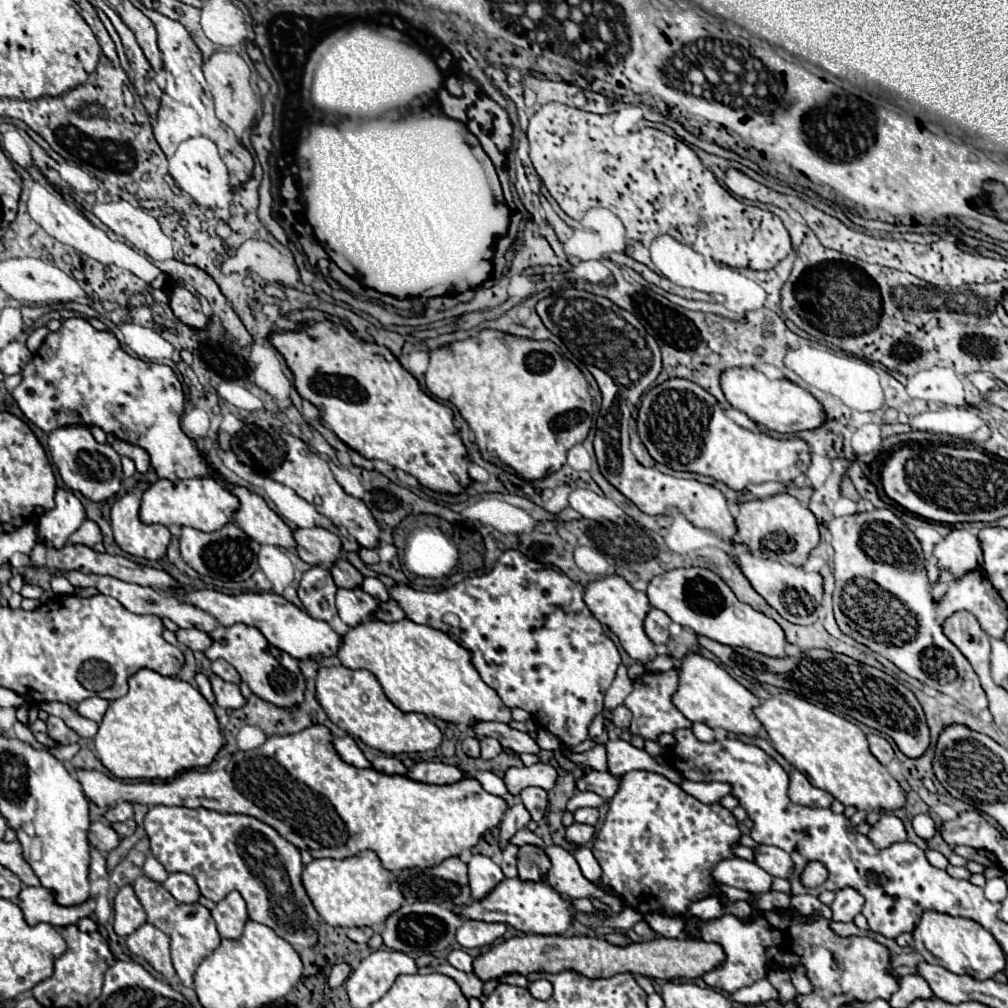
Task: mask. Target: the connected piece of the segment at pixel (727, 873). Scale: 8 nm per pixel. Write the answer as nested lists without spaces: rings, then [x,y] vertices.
[[[740,857],[724,859],[722,863],[718,863],[712,871],[712,877],[720,885],[730,885],[754,893],[766,893],[772,883],[772,875],[768,875],[756,863]]]

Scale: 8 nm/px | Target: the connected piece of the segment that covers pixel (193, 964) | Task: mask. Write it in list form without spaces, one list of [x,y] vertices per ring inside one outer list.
[[[142,875],[134,881],[134,893],[138,897],[138,901],[142,903],[148,921],[152,925],[156,925],[160,931],[164,931],[172,941],[170,941],[170,951],[172,951],[172,963],[174,969],[178,973],[178,977],[182,979],[182,983],[186,987],[192,987],[192,977],[196,967],[202,963],[204,957],[208,957],[218,945],[220,945],[220,935],[214,923],[214,917],[210,915],[210,911],[200,905],[200,903],[178,903],[166,889],[162,883],[152,881],[150,877]]]

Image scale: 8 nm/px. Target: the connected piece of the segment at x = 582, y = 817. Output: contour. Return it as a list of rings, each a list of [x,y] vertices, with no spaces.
[[[578,809],[574,811],[574,819],[578,823],[586,823],[586,825],[596,825],[596,819],[598,819],[598,809]]]

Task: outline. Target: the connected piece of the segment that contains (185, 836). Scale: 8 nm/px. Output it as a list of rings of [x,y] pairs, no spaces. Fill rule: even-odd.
[[[150,807],[144,817],[144,829],[150,837],[152,855],[164,865],[166,871],[188,873],[196,879],[202,895],[214,903],[222,901],[230,891],[238,891],[246,905],[252,921],[272,927],[272,931],[292,945],[312,947],[318,941],[318,911],[314,909],[306,889],[302,887],[304,863],[300,851],[278,835],[270,825],[250,815],[224,815],[210,809],[188,809],[188,807]]]

